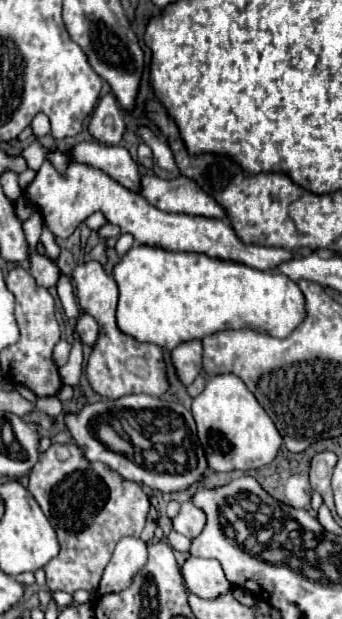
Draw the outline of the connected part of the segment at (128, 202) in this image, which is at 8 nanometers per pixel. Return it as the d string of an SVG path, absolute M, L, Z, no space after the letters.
M45 162L35 180L27 186L25 196L31 204L35 204L47 224L47 228L57 238L67 238L75 232L75 228L93 212L101 212L107 222L121 228L121 234L131 234L137 244L157 246L173 252L195 252L205 254L217 260L231 260L255 270L273 270L275 264L283 264L283 260L291 260L291 256L303 256L299 252L289 252L283 248L263 248L263 246L247 246L243 244L231 224L223 218L205 218L205 216L189 216L189 214L167 214L153 208L145 198L137 192L131 192L109 178L105 172L73 162L65 176L61 176L49 162Z

